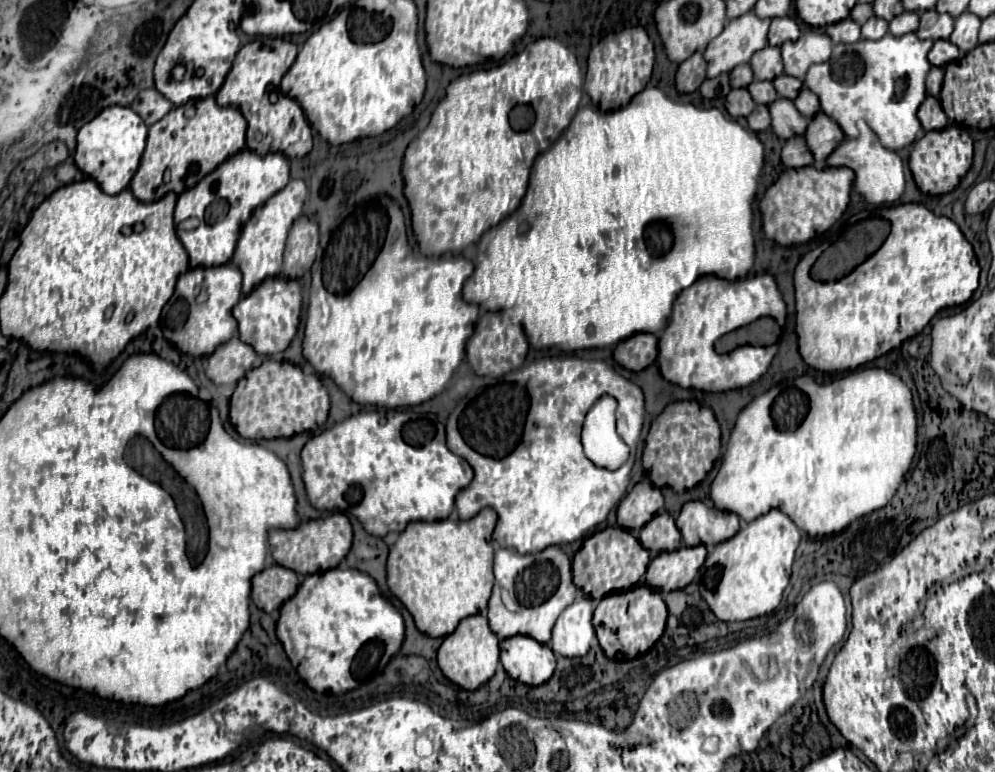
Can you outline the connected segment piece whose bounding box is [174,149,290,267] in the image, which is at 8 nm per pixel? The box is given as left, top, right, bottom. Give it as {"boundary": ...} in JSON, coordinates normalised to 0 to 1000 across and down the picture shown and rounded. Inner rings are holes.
{"boundary":[[[241,196],[227,206],[211,227],[207,227],[193,245],[179,255],[175,286],[179,307],[189,325],[191,346],[215,346],[233,335],[235,320],[241,307],[243,291],[249,286],[253,271],[267,263],[291,234],[289,209],[283,198],[259,201],[253,196]]]}

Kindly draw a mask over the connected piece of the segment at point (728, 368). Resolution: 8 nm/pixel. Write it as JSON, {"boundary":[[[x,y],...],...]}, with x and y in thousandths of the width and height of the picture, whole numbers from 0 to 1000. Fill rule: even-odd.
{"boundary":[[[772,354],[752,356],[742,364],[722,361],[720,356],[704,359],[695,372],[687,374],[677,390],[673,421],[663,437],[661,473],[669,494],[687,504],[704,504],[714,509],[752,501],[762,494],[774,475],[782,448],[746,448],[732,460],[718,457],[718,442],[737,426],[748,424],[762,413],[776,411],[787,422],[790,395],[784,385],[778,359]]]}

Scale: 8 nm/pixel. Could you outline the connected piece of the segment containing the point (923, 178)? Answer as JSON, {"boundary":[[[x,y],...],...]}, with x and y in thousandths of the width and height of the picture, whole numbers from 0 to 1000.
{"boundary":[[[955,162],[947,170],[933,170],[927,180],[921,183],[917,198],[915,198],[915,222],[919,227],[919,234],[923,245],[931,253],[949,253],[963,242],[965,232],[973,224],[977,214],[977,180],[973,170]]]}

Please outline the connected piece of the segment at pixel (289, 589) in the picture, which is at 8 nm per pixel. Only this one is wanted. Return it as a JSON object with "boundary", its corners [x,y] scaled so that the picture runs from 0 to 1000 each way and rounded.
{"boundary":[[[275,732],[253,750],[253,778],[267,794],[279,789],[287,776],[295,771],[299,760],[299,747],[295,740]]]}

